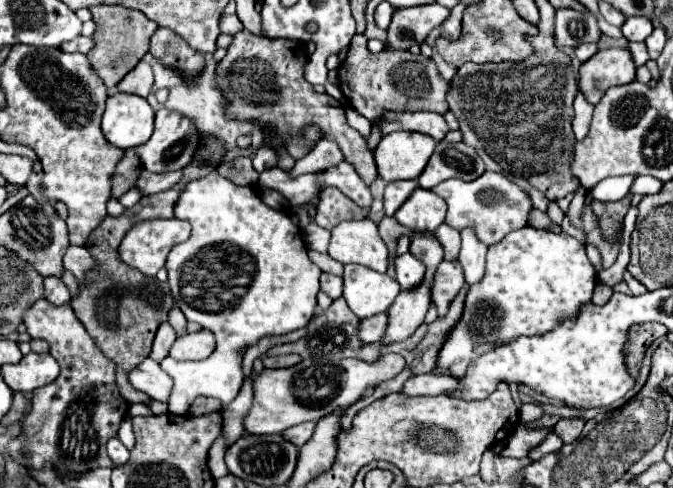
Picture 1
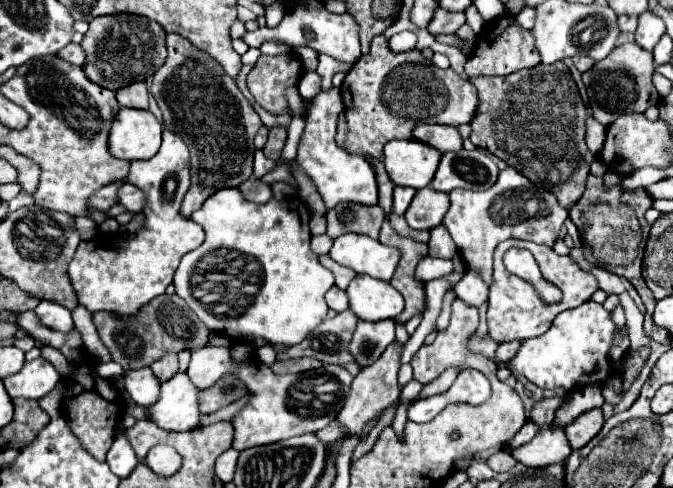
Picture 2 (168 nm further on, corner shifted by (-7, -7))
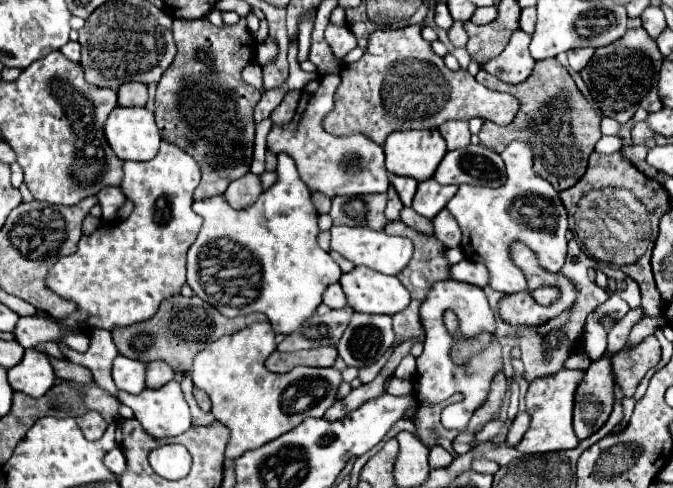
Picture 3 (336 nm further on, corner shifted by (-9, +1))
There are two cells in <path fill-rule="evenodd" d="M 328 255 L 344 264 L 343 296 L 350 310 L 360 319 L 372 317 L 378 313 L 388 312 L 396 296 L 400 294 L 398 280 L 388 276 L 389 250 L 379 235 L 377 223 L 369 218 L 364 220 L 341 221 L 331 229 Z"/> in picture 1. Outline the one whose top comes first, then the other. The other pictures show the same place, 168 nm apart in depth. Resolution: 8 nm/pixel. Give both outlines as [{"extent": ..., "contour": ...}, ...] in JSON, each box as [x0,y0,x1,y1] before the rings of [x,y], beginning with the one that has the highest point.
[{"extent":[327,218,390,274],"contour":[[[369,218],[341,221],[333,227],[327,252],[344,265],[358,264],[383,274],[390,258],[377,223]]]},{"extent":[343,264,400,319],"contour":[[[358,264],[343,269],[343,296],[350,310],[360,319],[388,312],[400,294],[398,280]]]}]

